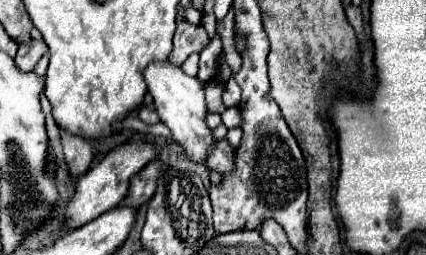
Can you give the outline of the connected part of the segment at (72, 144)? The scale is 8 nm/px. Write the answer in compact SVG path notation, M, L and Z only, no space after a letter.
M59 128L59 136L61 136L61 146L63 146L67 168L73 178L79 178L91 166L91 160L93 160L91 142L87 142L81 136L69 134L67 130L61 130L61 128Z

